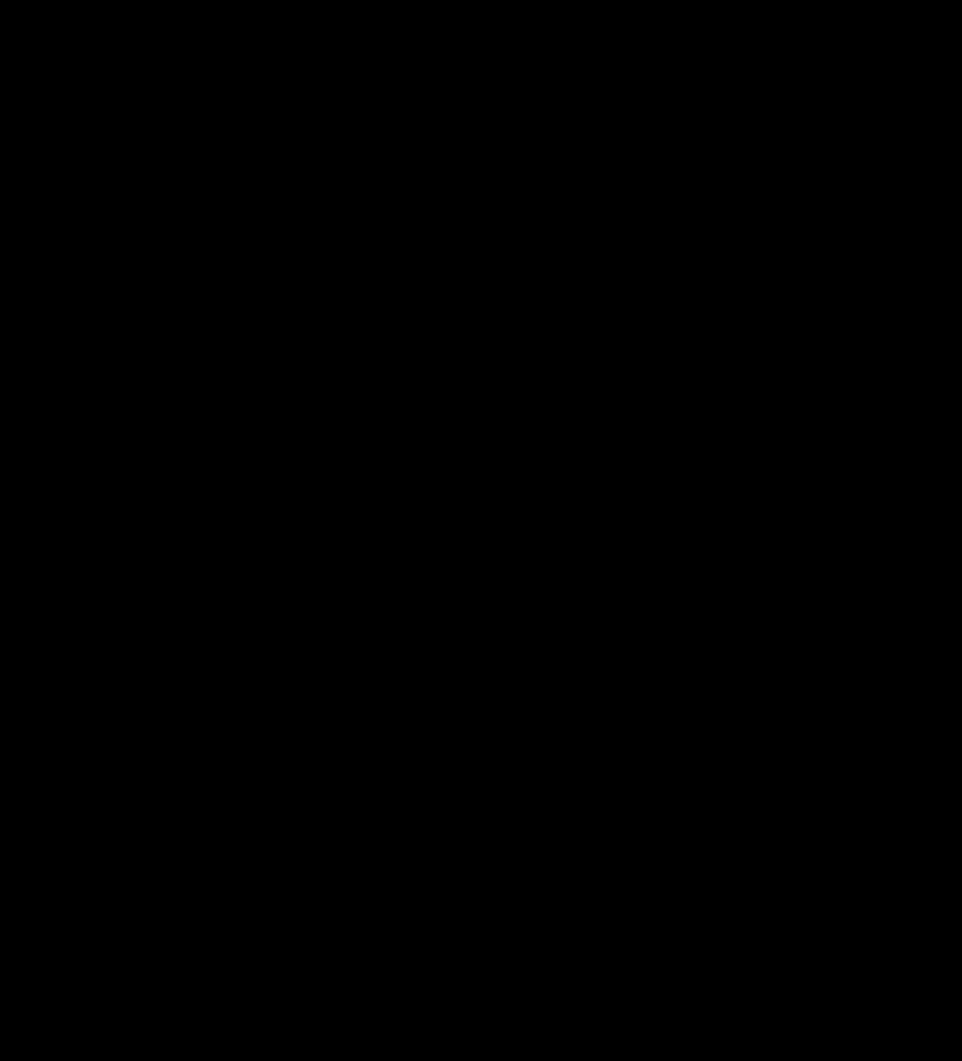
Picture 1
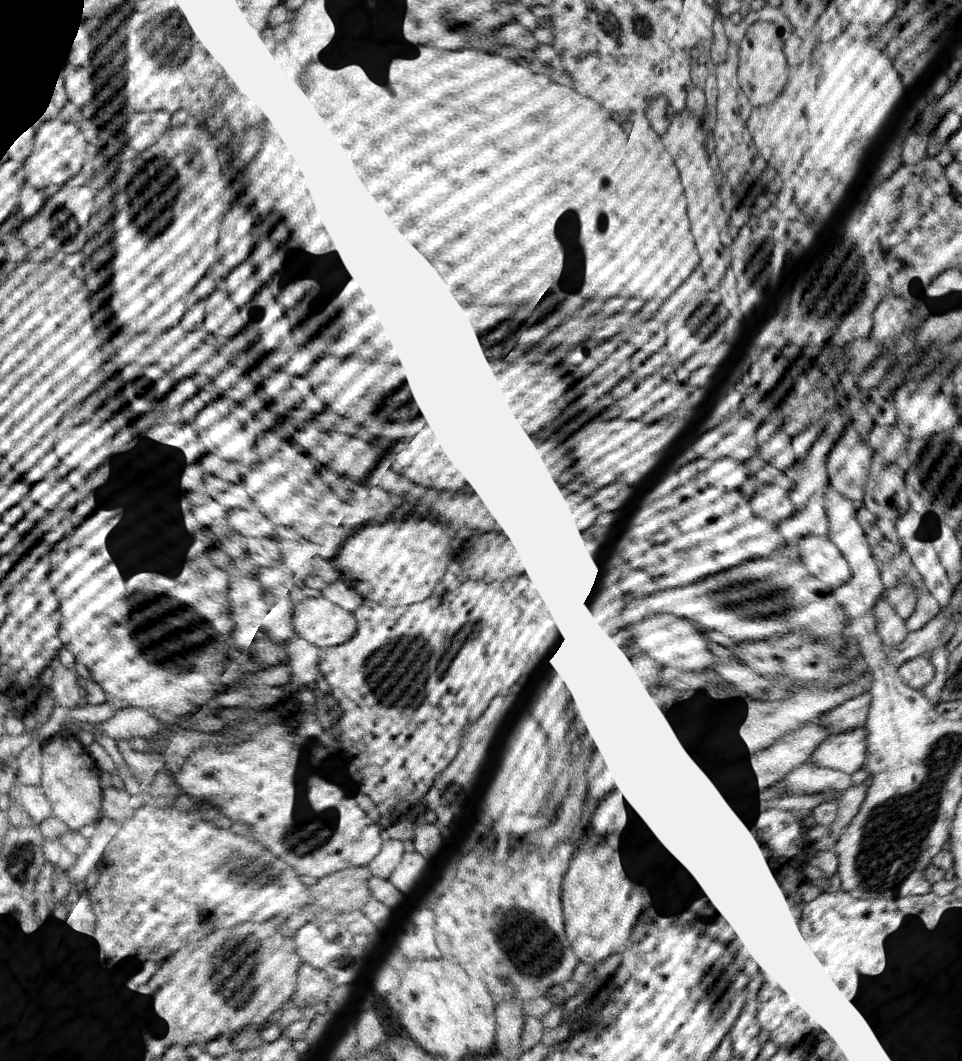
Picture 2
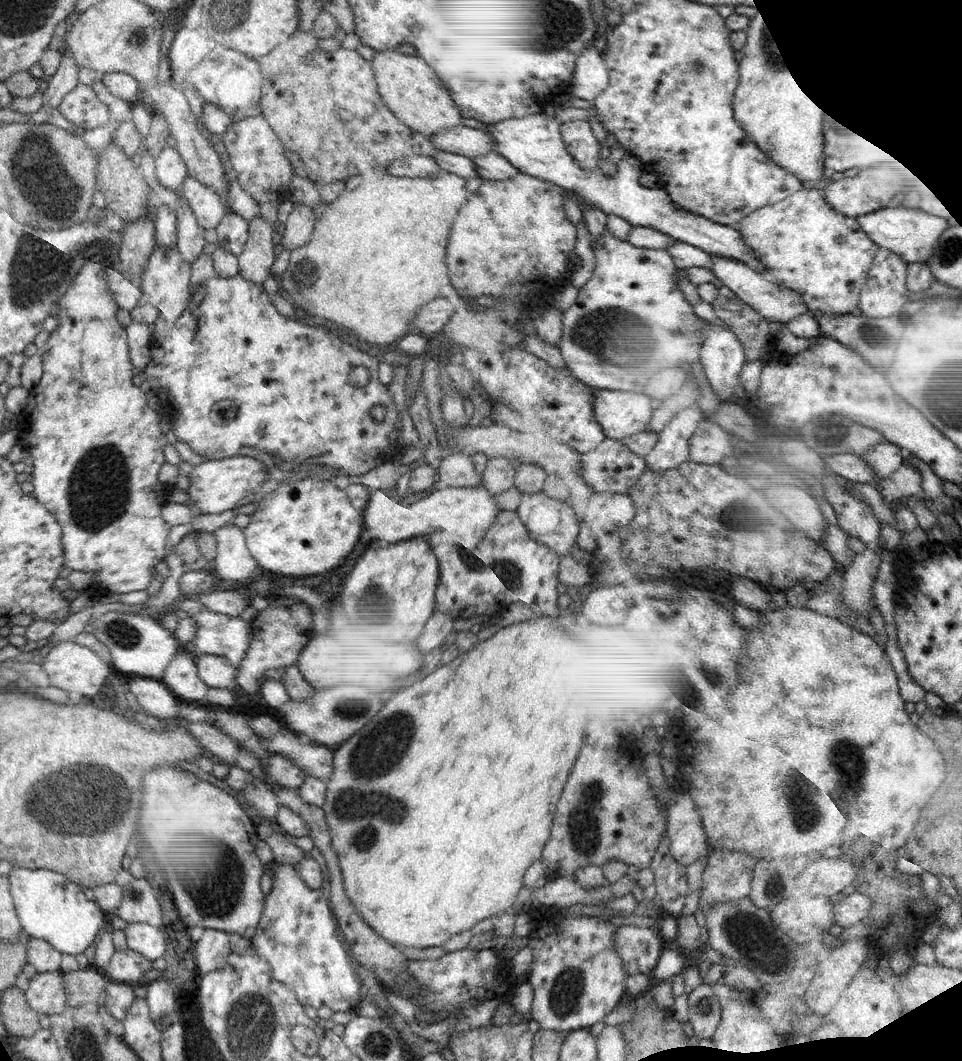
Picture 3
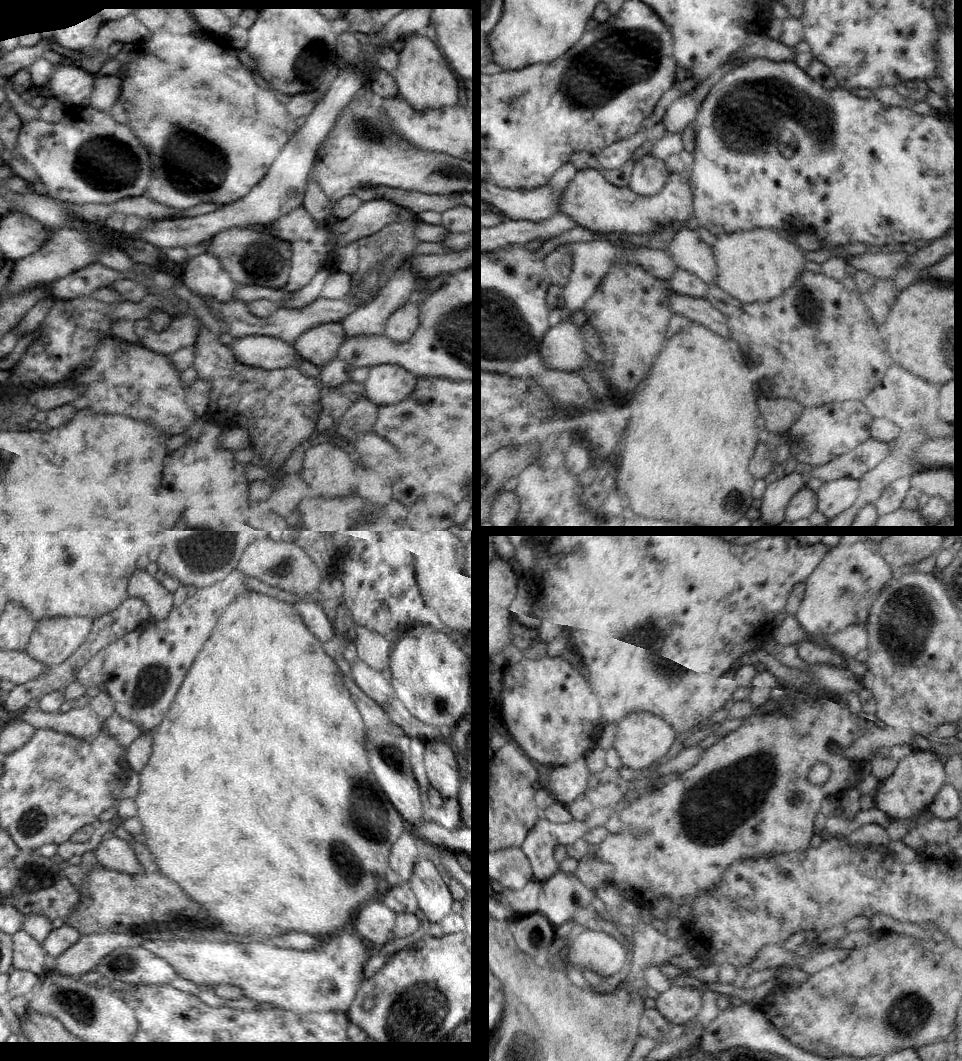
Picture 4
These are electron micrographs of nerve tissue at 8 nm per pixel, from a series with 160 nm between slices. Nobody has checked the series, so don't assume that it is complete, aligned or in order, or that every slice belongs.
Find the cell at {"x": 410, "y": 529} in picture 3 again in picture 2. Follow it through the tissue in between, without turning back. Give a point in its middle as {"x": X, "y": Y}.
{"x": 615, "y": 449}

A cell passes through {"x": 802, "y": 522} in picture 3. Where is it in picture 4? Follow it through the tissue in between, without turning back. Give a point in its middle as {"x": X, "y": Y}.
{"x": 268, "y": 352}

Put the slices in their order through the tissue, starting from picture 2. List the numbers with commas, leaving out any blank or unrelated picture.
2, 4, 3

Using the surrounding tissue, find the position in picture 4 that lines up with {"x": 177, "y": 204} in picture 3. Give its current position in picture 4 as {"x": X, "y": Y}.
{"x": 863, "y": 515}

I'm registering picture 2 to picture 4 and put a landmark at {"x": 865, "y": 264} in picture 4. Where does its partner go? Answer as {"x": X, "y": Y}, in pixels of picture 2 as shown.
{"x": 539, "y": 1019}

